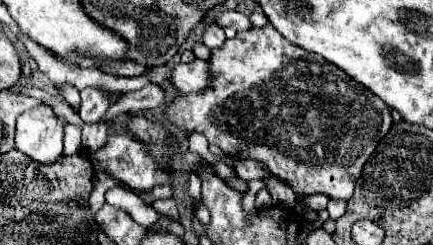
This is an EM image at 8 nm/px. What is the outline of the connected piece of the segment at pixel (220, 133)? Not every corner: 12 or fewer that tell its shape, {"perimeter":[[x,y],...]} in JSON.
{"perimeter":[[271,24],[213,50],[185,134],[345,202],[389,106]]}

